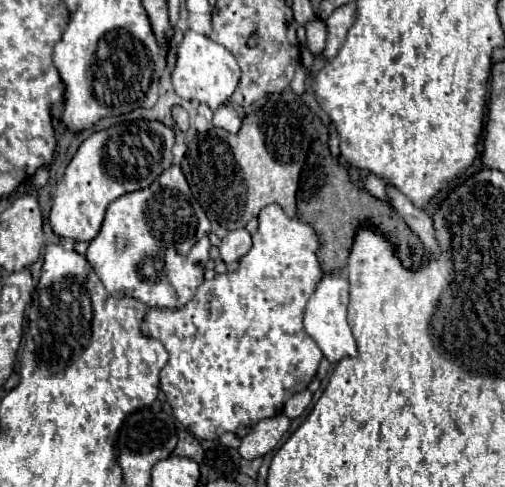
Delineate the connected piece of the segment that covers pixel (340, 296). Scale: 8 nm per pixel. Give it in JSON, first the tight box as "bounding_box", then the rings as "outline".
{"bounding_box":[305,273,357,363],"outline":[[[323,273],[319,279],[315,293],[311,295],[307,309],[305,309],[305,331],[313,341],[319,345],[323,355],[329,359],[329,363],[337,363],[343,357],[355,357],[357,347],[351,333],[351,327],[347,323],[347,305],[349,305],[349,281],[343,273]]]}

